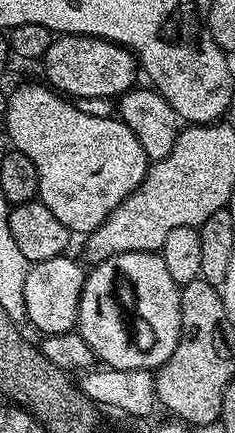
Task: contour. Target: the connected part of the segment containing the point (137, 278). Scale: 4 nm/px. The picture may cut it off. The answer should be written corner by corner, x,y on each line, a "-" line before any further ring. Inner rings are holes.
125,252
90,267
81,292
77,333
89,344
96,359
113,369
143,369
156,371
173,356
181,332
180,283
169,276
162,253

